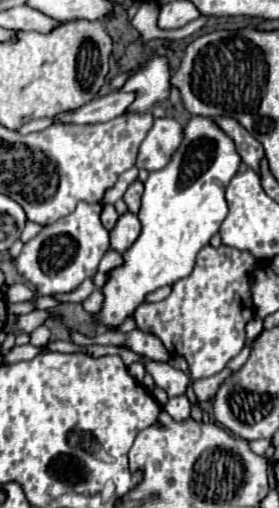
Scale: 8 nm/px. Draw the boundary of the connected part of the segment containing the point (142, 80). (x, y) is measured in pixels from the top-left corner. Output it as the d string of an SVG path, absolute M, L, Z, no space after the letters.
M157 57L145 59L143 69L123 85L123 91L137 93L137 99L127 111L133 113L149 111L153 105L163 103L169 97L169 89L171 89L171 81L165 59L157 59Z

